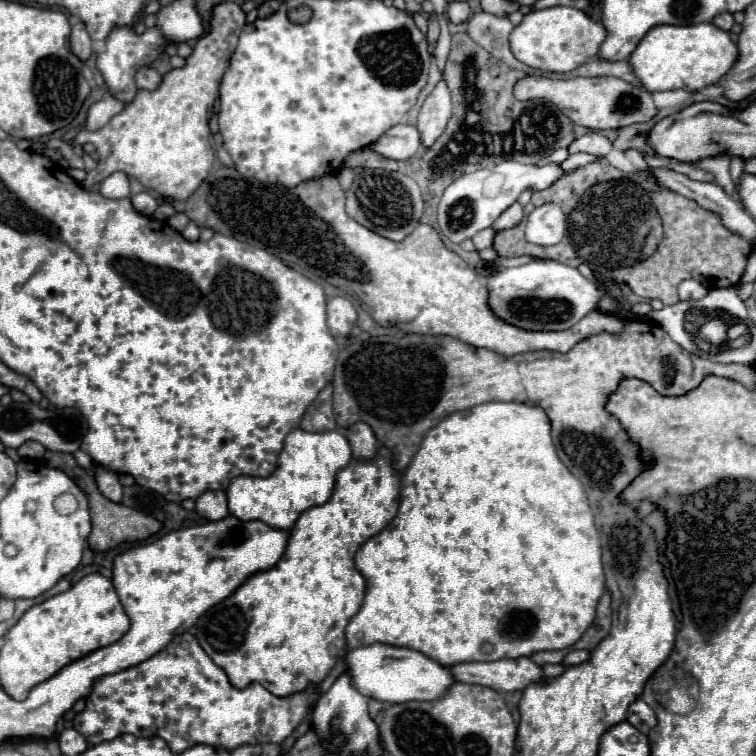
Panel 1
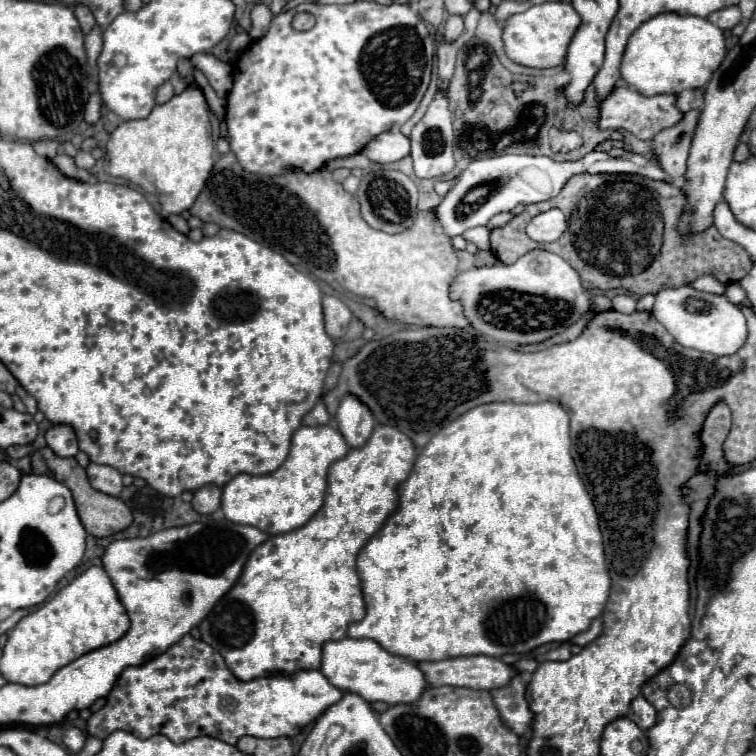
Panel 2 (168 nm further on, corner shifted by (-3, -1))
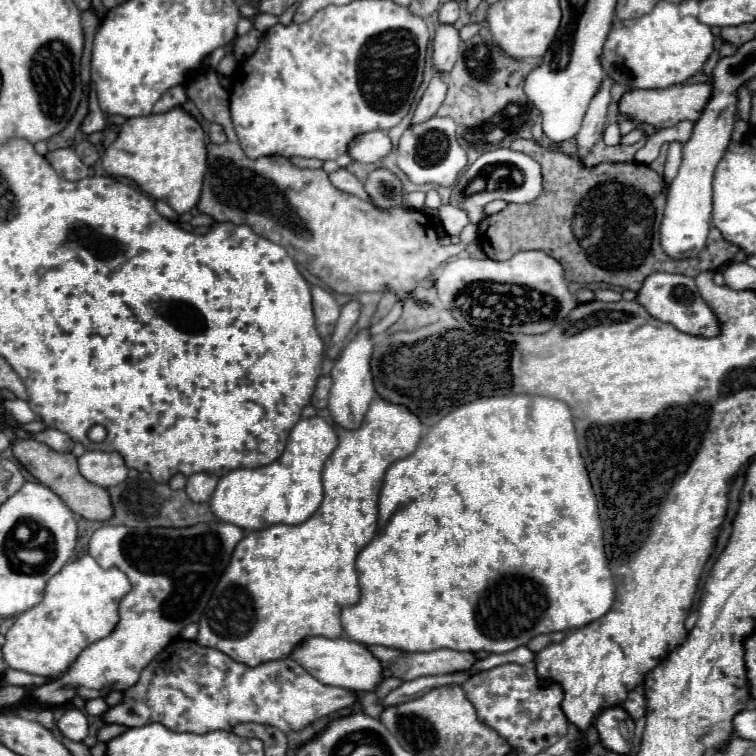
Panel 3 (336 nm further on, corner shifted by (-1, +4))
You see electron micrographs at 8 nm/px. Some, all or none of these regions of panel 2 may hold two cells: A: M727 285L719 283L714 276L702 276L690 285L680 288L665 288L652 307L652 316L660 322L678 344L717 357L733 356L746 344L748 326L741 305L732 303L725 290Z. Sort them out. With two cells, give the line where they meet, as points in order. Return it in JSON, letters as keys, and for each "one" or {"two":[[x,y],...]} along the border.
{"A":{"two":[[688,285],[704,291],[724,293]]}}

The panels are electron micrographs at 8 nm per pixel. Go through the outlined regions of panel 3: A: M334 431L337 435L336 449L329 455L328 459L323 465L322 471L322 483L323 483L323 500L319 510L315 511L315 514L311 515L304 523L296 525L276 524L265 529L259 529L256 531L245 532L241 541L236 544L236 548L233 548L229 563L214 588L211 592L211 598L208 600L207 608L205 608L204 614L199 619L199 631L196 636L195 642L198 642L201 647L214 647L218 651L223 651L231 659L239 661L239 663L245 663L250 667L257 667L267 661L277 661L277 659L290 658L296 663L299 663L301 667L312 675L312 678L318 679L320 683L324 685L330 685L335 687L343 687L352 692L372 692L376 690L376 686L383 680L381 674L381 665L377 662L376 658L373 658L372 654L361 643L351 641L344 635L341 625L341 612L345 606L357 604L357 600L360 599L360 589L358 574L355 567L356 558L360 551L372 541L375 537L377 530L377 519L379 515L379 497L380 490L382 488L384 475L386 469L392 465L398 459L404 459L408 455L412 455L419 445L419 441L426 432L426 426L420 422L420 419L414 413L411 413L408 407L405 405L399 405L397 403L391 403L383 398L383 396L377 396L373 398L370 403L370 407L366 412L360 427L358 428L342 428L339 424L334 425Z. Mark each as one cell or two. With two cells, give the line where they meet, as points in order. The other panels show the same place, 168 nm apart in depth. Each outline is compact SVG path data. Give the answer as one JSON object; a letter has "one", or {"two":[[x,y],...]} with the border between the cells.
{"A":{"two":[[343,635],[335,638],[308,635],[292,647],[288,653],[289,657]]}}

